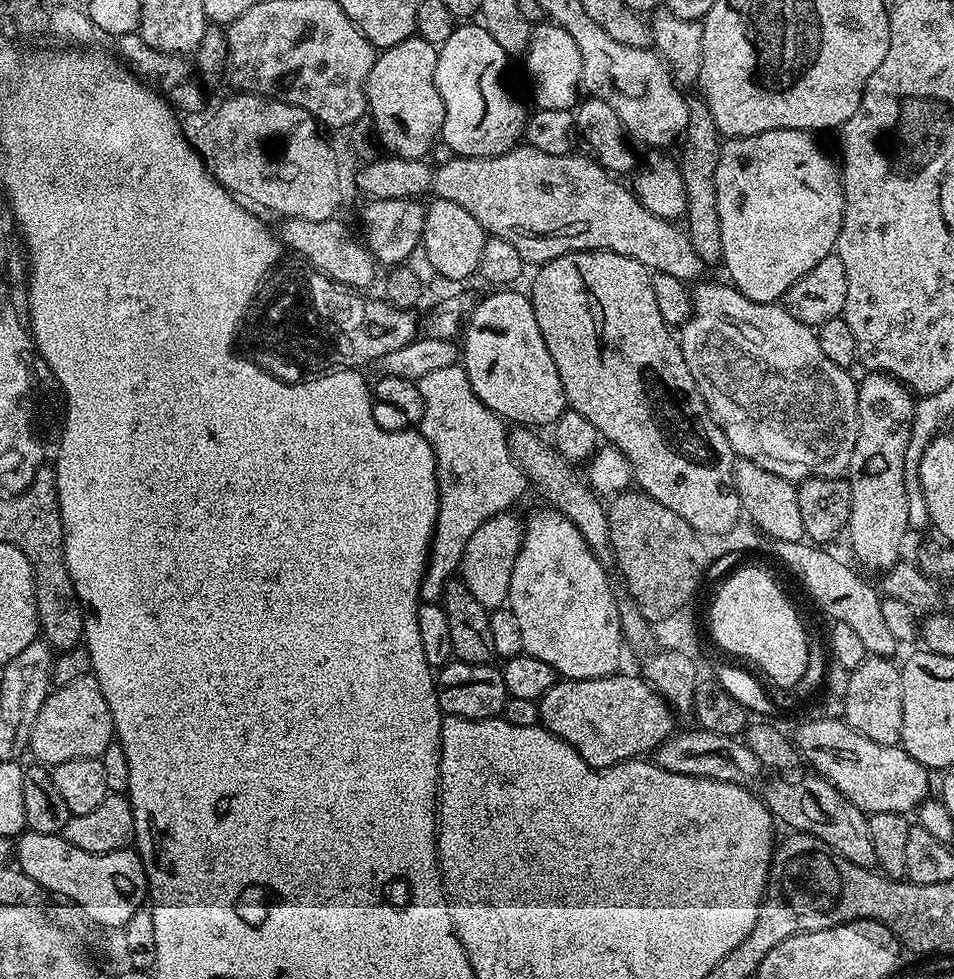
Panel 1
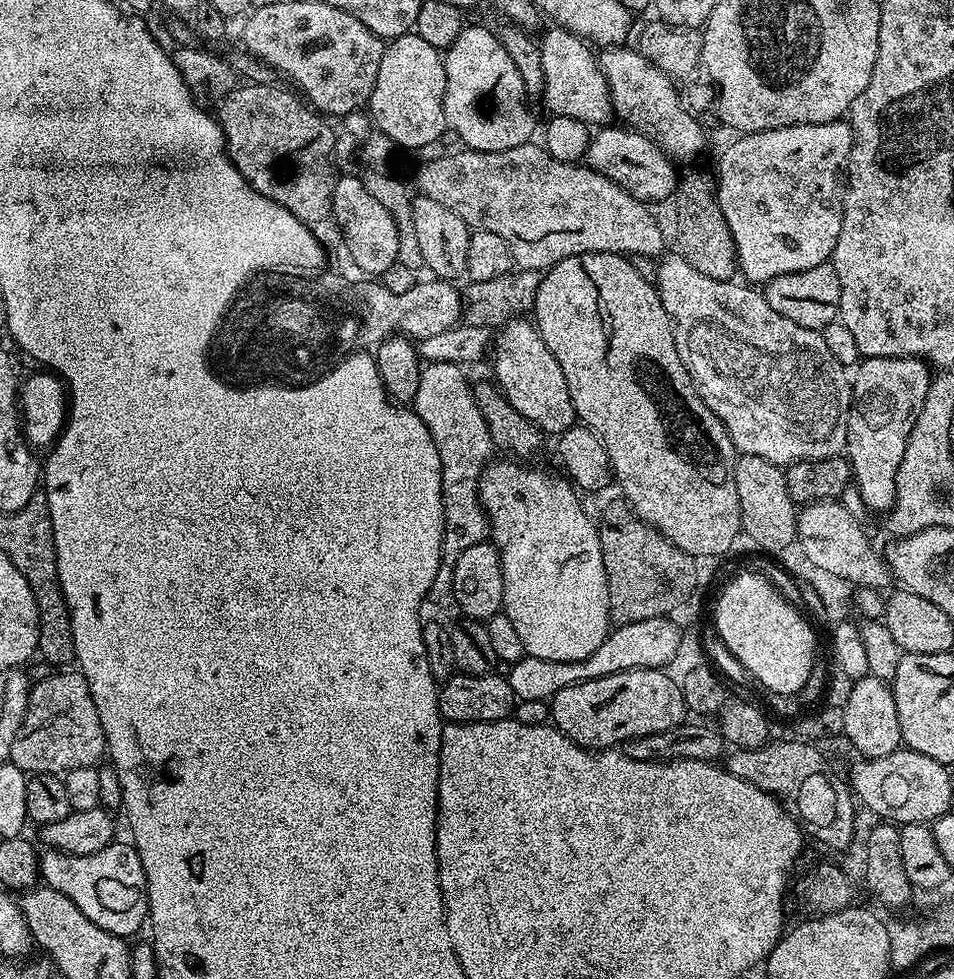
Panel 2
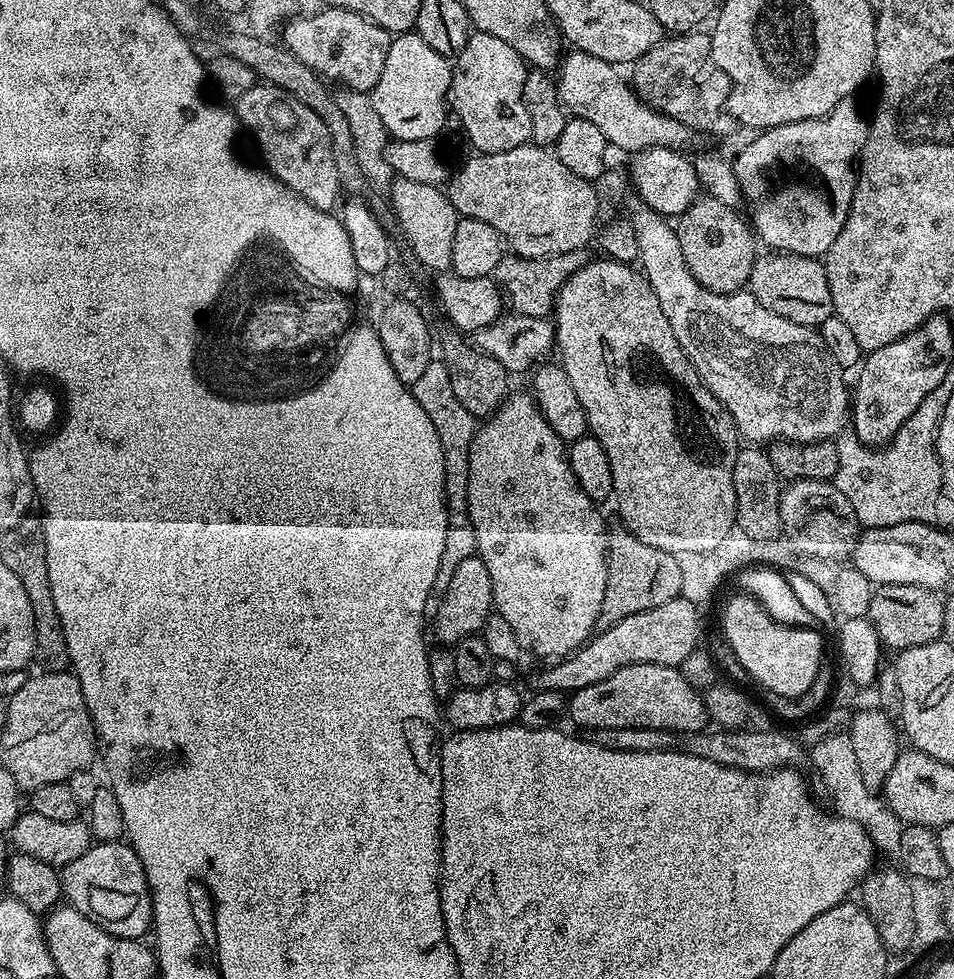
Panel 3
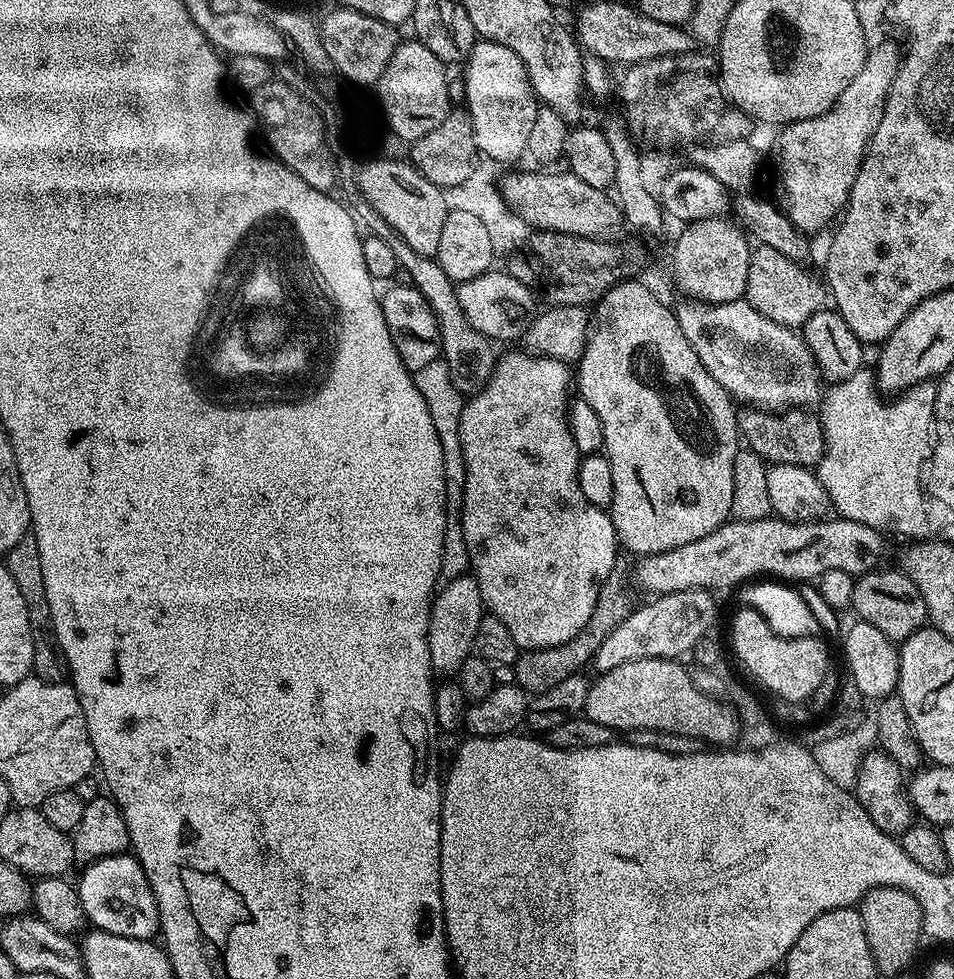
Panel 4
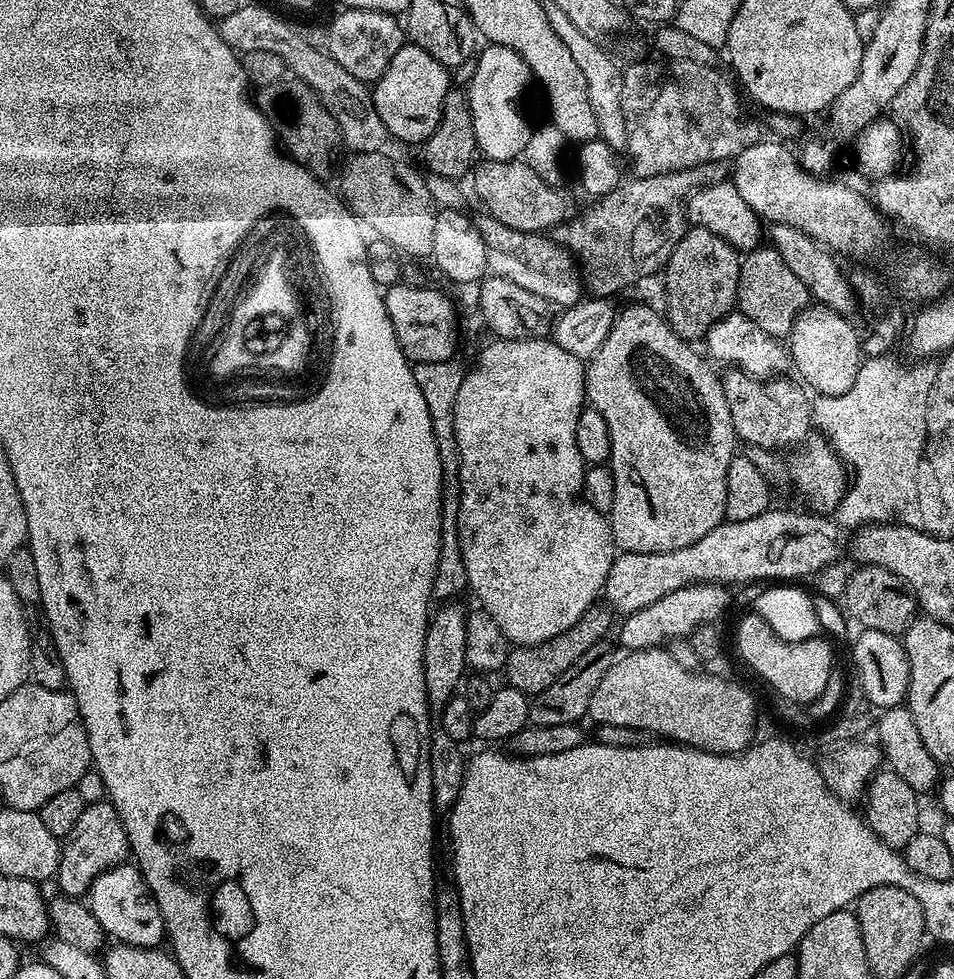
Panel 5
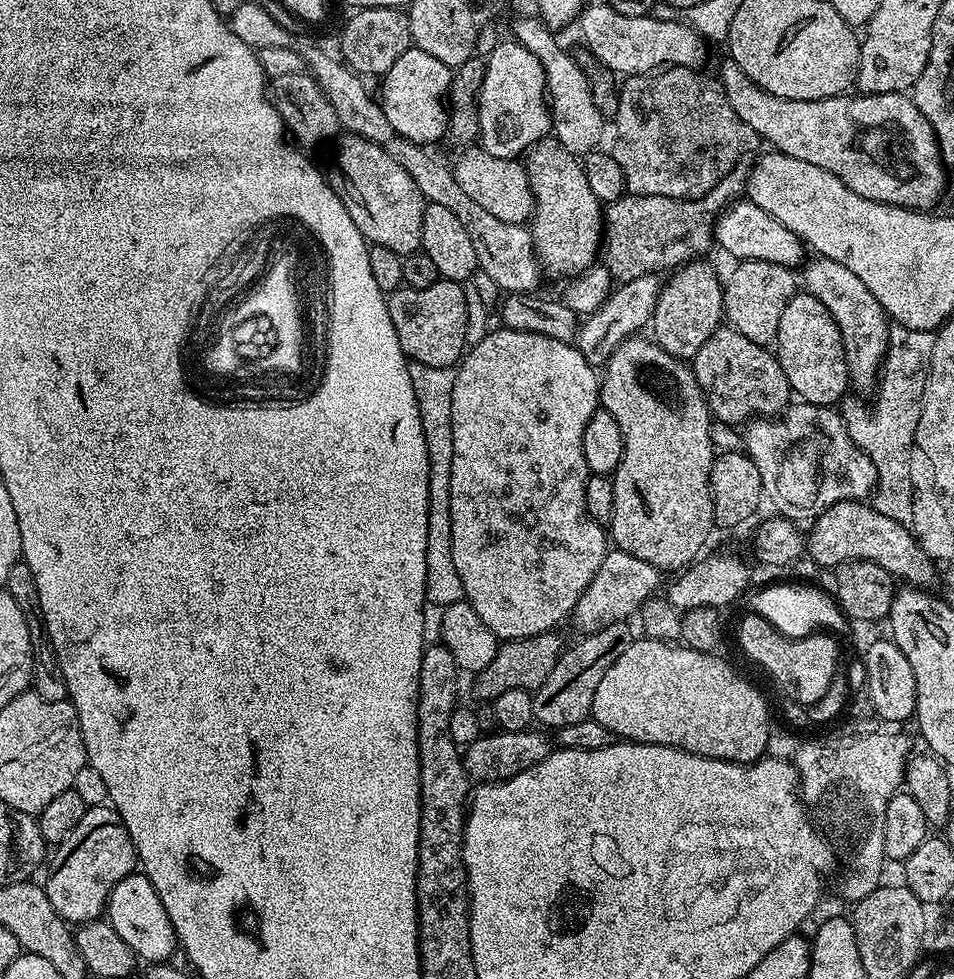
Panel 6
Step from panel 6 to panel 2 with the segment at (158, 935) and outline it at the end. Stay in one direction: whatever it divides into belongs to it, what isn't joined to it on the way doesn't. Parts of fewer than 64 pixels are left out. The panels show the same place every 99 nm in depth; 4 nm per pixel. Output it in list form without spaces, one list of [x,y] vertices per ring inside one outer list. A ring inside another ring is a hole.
[[[113,842],[102,850],[85,856],[71,856],[51,850],[45,853],[40,856],[40,880],[47,887],[58,890],[58,894],[66,894],[66,898],[70,898],[70,902],[74,902],[74,906],[78,906],[78,910],[82,910],[82,914],[86,914],[86,918],[94,922],[94,926],[102,926],[102,930],[125,938],[132,938],[143,924],[145,927],[148,920],[148,883],[142,862],[131,843]]]

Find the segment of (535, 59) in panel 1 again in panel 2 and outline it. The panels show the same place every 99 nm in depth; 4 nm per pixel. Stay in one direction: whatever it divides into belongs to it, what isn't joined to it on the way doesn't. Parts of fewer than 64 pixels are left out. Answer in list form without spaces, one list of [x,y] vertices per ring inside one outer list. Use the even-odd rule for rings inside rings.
[[[552,26],[544,37],[539,37],[538,43],[544,79],[542,103],[549,108],[547,111],[554,116],[578,118],[578,122],[589,126],[607,125],[611,121],[608,119],[613,119],[614,107],[608,83],[593,49],[580,37],[559,26]]]

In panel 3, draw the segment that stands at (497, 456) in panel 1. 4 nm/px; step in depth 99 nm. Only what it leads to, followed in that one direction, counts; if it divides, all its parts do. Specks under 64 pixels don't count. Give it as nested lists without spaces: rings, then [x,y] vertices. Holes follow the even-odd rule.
[[[433,359],[418,378],[418,382],[414,382],[410,387],[418,406],[426,410],[426,418],[434,422],[434,430],[438,430],[438,442],[442,442],[444,451],[444,497],[448,503],[448,525],[446,546],[442,550],[442,566],[438,566],[438,574],[434,577],[432,587],[432,596],[439,598],[446,594],[446,590],[450,590],[450,581],[454,578],[454,570],[458,570],[458,565],[466,562],[466,558],[476,555],[476,535],[468,513],[468,483],[470,482],[470,446],[473,438],[476,437],[478,420],[470,414],[470,410],[466,410],[466,406],[462,406],[462,402],[458,402],[458,398],[454,395],[454,386],[450,386],[450,370],[444,365],[443,359]]]

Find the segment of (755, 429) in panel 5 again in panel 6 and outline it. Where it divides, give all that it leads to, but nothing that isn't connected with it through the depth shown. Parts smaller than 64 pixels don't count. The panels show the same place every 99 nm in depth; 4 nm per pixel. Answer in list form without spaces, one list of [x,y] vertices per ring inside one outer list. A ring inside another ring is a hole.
[[[727,326],[716,328],[714,334],[710,334],[710,338],[706,338],[702,350],[698,350],[698,354],[692,357],[690,367],[698,386],[704,391],[713,417],[733,426],[743,425],[753,418],[775,418],[788,408],[794,396],[786,374],[776,361],[775,355],[765,345],[750,342],[750,338],[738,334],[738,330]]]

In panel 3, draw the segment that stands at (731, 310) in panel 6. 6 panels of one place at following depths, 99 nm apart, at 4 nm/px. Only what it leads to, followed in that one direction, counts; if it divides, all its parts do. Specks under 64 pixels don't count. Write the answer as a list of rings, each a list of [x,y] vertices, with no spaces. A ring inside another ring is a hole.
[[[777,251],[768,255],[772,256],[757,255],[747,282],[753,298],[764,309],[774,310],[774,314],[795,324],[809,326],[819,326],[826,322],[826,318],[833,316],[830,282],[819,259]]]

